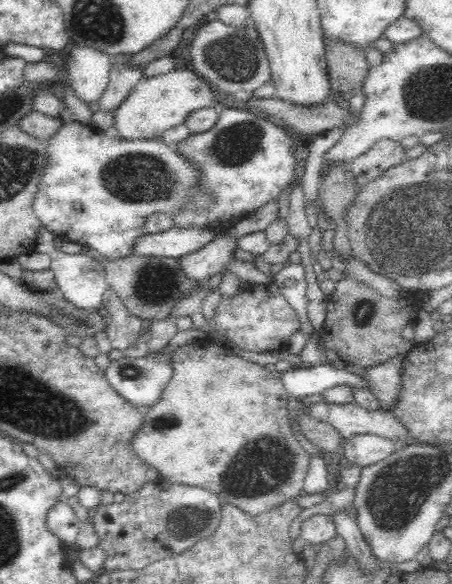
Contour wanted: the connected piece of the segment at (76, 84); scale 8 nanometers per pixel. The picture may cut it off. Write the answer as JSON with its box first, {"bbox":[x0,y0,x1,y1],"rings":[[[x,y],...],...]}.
{"bbox":[67,46,112,102],"rings":[[[70,46],[67,81],[81,101],[98,102],[108,85],[112,58],[93,46]]]}

